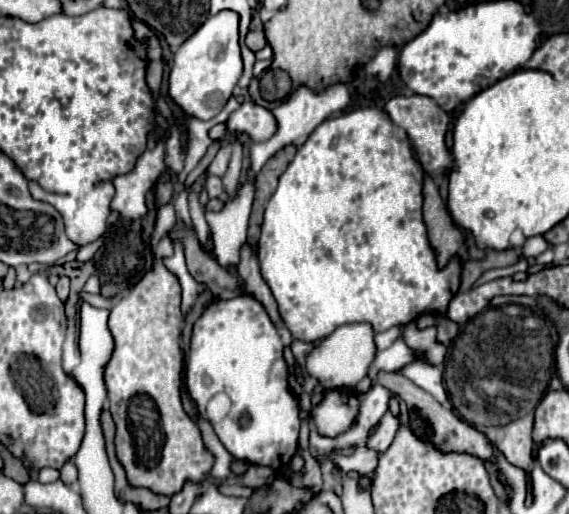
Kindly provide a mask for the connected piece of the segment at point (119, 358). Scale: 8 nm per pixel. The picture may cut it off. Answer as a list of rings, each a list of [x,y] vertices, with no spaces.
[[[154,260],[154,268],[124,296],[110,312],[110,332],[114,336],[116,348],[106,366],[106,388],[110,400],[110,414],[116,424],[116,456],[126,470],[128,484],[134,488],[148,488],[154,494],[174,496],[182,490],[184,482],[204,482],[210,476],[214,456],[204,446],[198,424],[184,412],[180,396],[180,372],[182,372],[182,352],[180,352],[180,314],[182,288],[178,278],[162,264]]]

